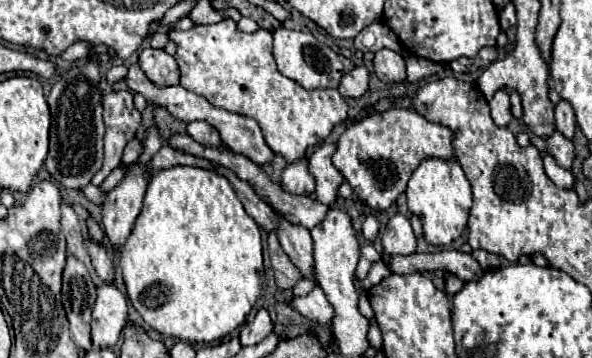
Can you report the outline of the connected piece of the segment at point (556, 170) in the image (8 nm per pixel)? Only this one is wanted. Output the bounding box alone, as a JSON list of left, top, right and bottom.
[543,154,573,188]

